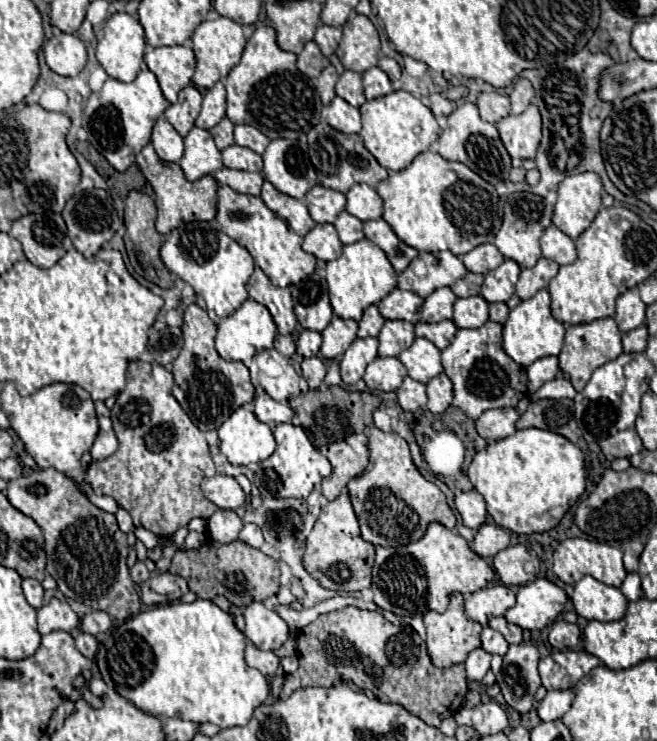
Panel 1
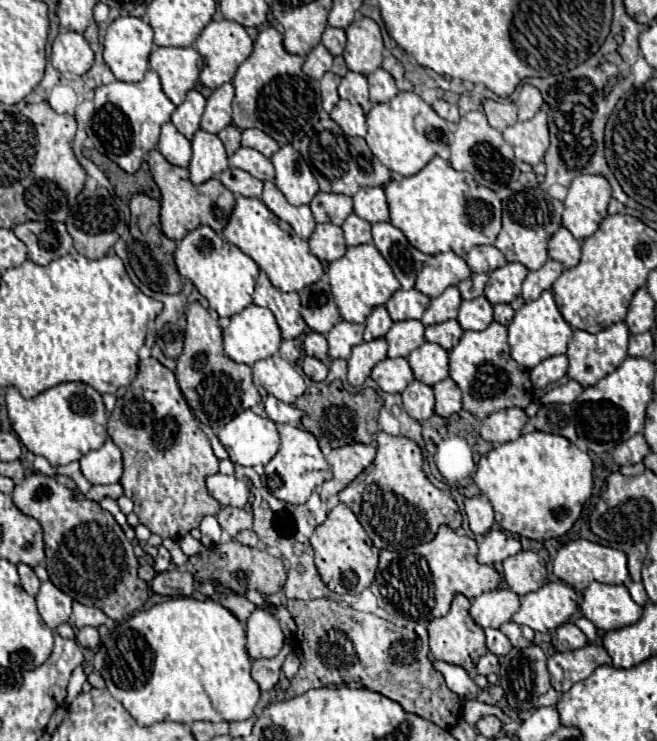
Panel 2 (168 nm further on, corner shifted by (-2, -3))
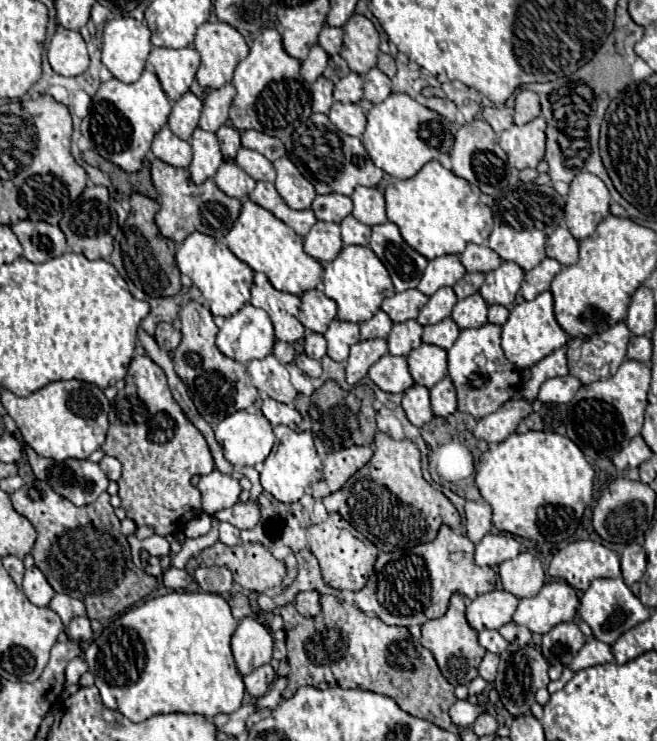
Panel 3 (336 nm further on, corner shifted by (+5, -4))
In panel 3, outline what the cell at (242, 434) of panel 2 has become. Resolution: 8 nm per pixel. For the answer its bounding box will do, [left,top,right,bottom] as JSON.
[215,411,273,469]

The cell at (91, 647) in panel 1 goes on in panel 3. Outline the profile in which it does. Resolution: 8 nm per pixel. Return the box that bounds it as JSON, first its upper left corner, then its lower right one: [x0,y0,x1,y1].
[67,617,91,643]

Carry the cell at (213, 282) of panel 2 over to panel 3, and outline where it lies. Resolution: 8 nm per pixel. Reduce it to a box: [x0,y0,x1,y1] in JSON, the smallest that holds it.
[175,233,253,317]

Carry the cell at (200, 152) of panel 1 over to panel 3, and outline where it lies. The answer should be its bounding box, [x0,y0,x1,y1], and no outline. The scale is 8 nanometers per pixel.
[189,129,223,185]

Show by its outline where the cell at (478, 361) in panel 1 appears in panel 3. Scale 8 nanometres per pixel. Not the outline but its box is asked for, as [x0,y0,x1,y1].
[447,323,521,419]

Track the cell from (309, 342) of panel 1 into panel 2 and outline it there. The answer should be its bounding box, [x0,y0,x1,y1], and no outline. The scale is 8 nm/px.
[304,332,328,360]

